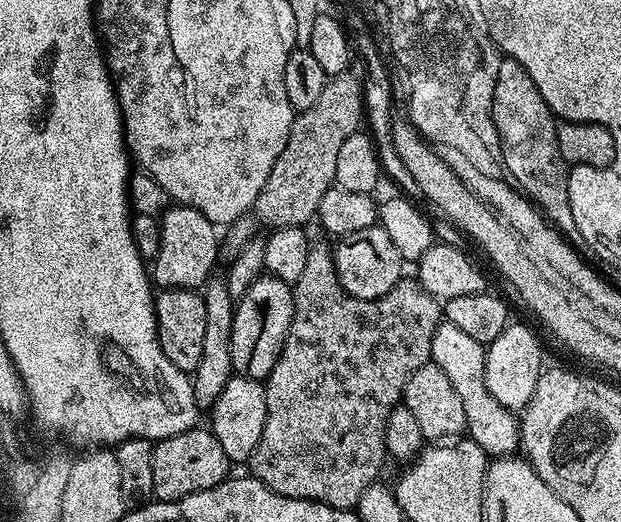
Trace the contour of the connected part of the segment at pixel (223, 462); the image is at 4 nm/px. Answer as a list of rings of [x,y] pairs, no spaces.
[[[196,425],[189,431],[182,431],[168,439],[160,439],[152,446],[153,495],[156,500],[173,503],[189,497],[198,491],[213,489],[228,478],[229,461],[221,441],[209,429]]]

